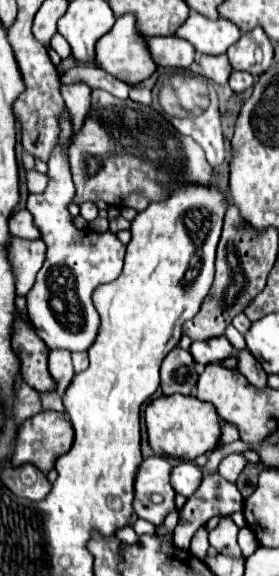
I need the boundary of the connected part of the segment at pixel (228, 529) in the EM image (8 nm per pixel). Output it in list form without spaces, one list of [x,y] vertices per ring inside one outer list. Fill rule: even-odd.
[[[224,516],[220,524],[214,530],[210,530],[210,546],[214,546],[220,554],[226,556],[242,556],[236,542],[236,534],[238,534],[238,526],[232,522],[230,516]]]

